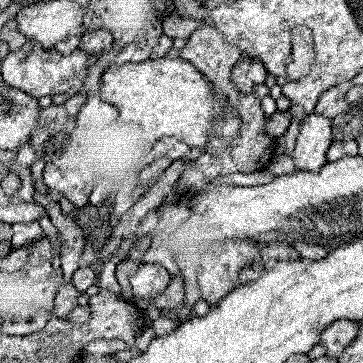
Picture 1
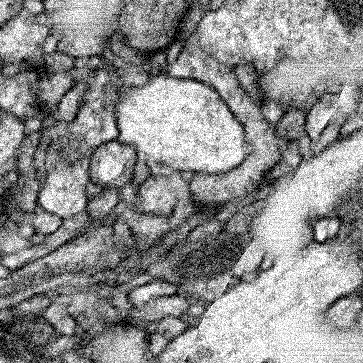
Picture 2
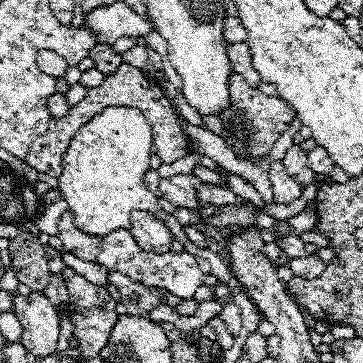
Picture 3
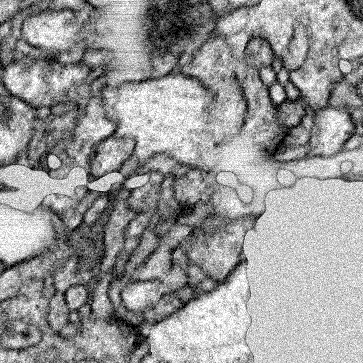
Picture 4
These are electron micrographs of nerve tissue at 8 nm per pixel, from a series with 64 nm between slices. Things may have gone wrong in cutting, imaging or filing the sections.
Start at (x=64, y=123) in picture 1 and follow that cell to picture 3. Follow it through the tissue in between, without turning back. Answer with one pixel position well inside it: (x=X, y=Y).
(x=138, y=299)

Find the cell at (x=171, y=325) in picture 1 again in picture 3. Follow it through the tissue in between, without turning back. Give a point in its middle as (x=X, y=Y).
(x=320, y=161)

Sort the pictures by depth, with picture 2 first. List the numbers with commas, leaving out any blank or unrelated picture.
2, 3, 4, 1

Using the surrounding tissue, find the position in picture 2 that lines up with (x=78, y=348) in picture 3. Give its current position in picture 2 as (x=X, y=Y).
(x=0, y=76)

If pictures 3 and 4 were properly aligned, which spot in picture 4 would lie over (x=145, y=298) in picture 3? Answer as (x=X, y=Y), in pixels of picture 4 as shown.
(x=43, y=141)

